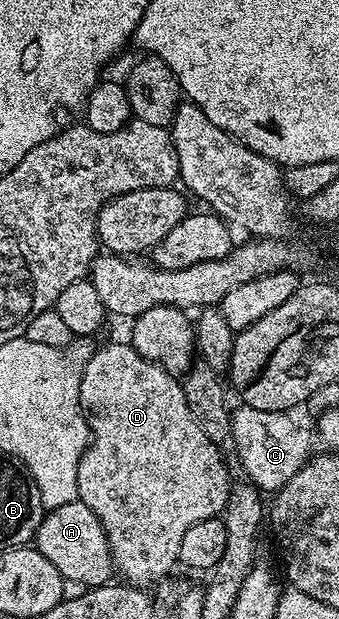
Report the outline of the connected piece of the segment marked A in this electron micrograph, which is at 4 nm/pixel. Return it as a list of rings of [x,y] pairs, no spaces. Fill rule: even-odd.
[[[76,501],[47,511],[35,534],[33,546],[45,561],[50,561],[57,568],[57,573],[61,573],[68,584],[80,583],[80,588],[90,589],[105,587],[112,582],[115,562],[111,560],[109,541],[101,521],[97,521],[89,505]]]

